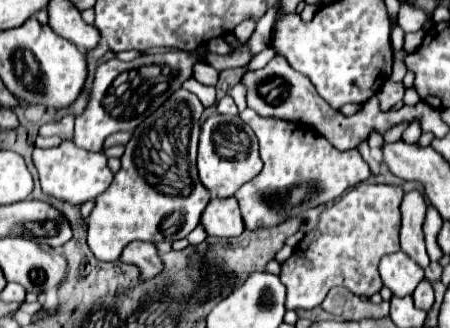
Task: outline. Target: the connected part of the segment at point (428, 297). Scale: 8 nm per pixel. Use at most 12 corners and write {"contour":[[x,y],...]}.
{"contour":[[427,278],[415,288],[415,306],[431,310],[433,286]]}

